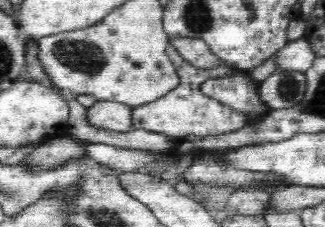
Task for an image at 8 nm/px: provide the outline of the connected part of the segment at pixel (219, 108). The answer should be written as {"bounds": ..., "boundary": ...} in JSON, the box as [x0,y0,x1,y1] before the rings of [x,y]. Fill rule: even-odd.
{"bounds":[134,45,249,141],"boundary":[[[169,45],[165,54],[174,66],[177,76],[180,77],[179,85],[168,96],[140,107],[134,107],[134,128],[148,130],[162,134],[175,141],[182,141],[188,134],[199,137],[224,134],[242,128],[249,122],[249,112],[234,109],[232,105],[222,103],[213,97],[201,92],[201,84],[208,79],[233,79],[236,74],[232,68],[218,68],[218,70],[202,70],[194,67],[188,60],[182,57],[180,50]]]}

